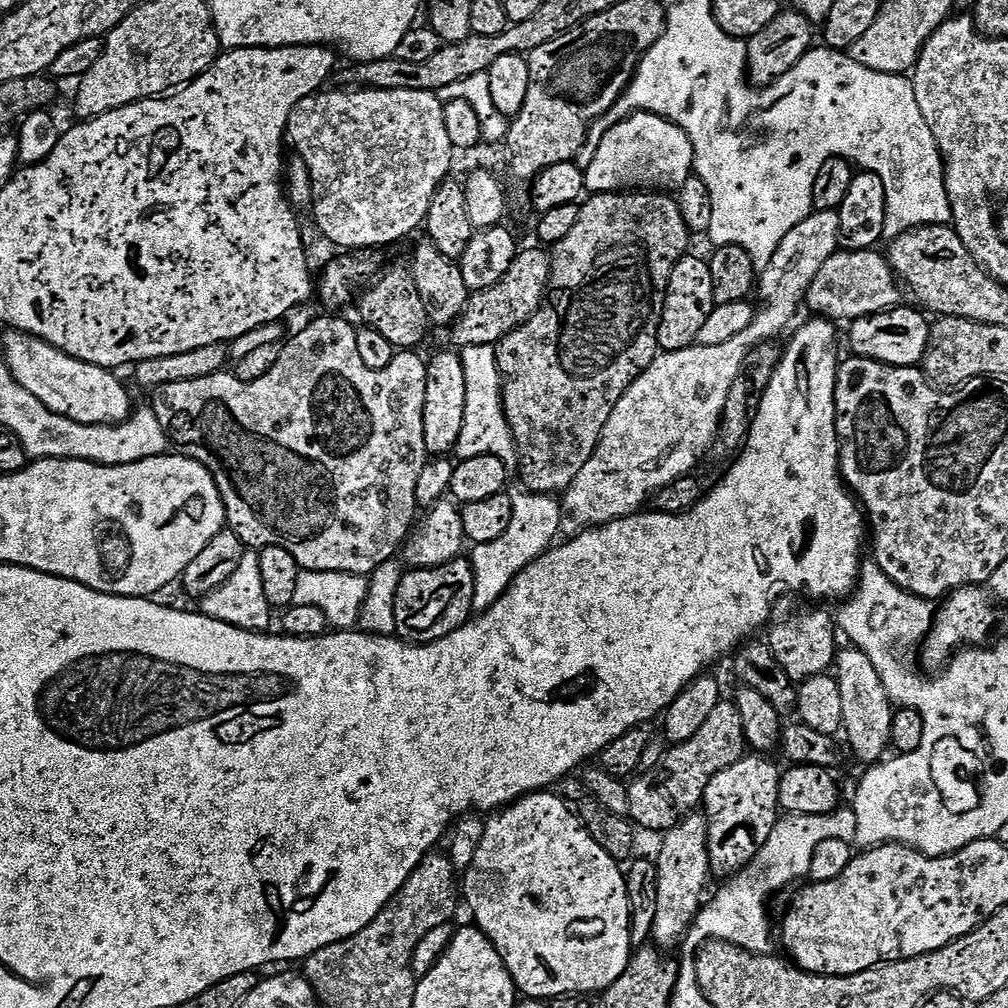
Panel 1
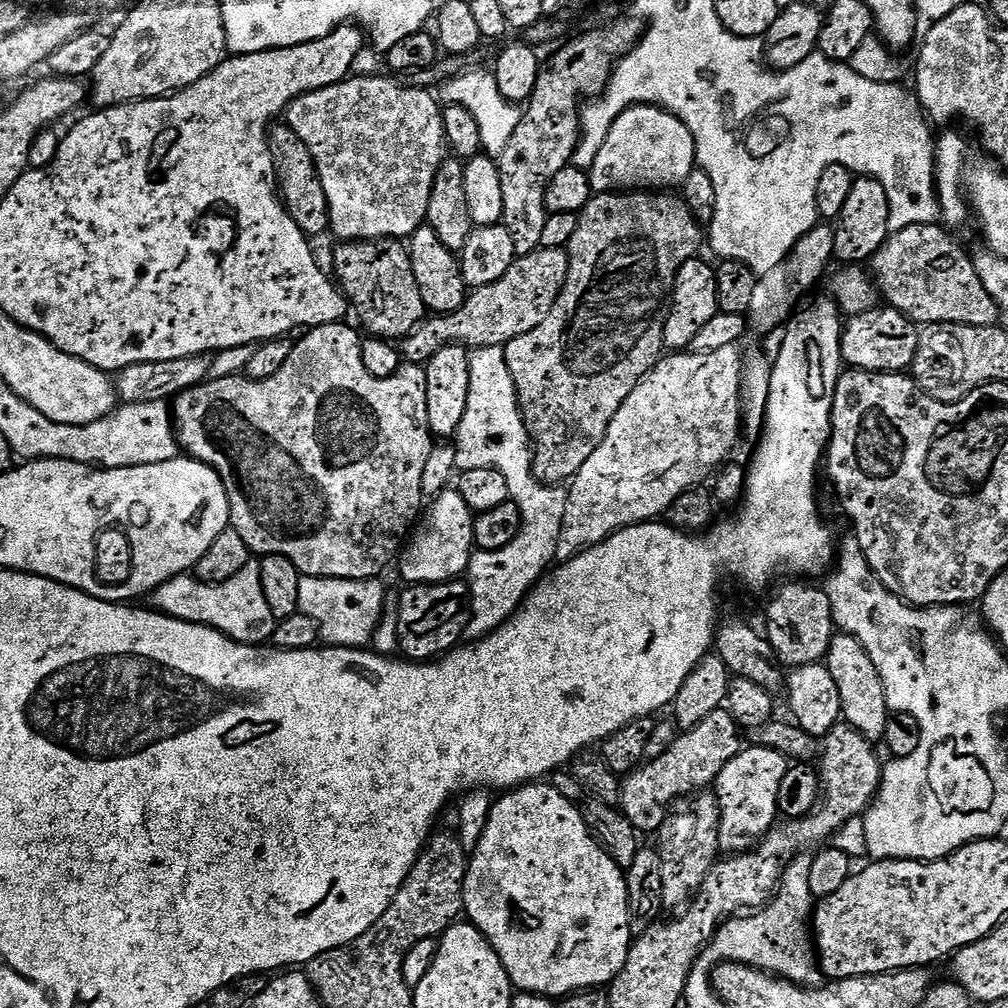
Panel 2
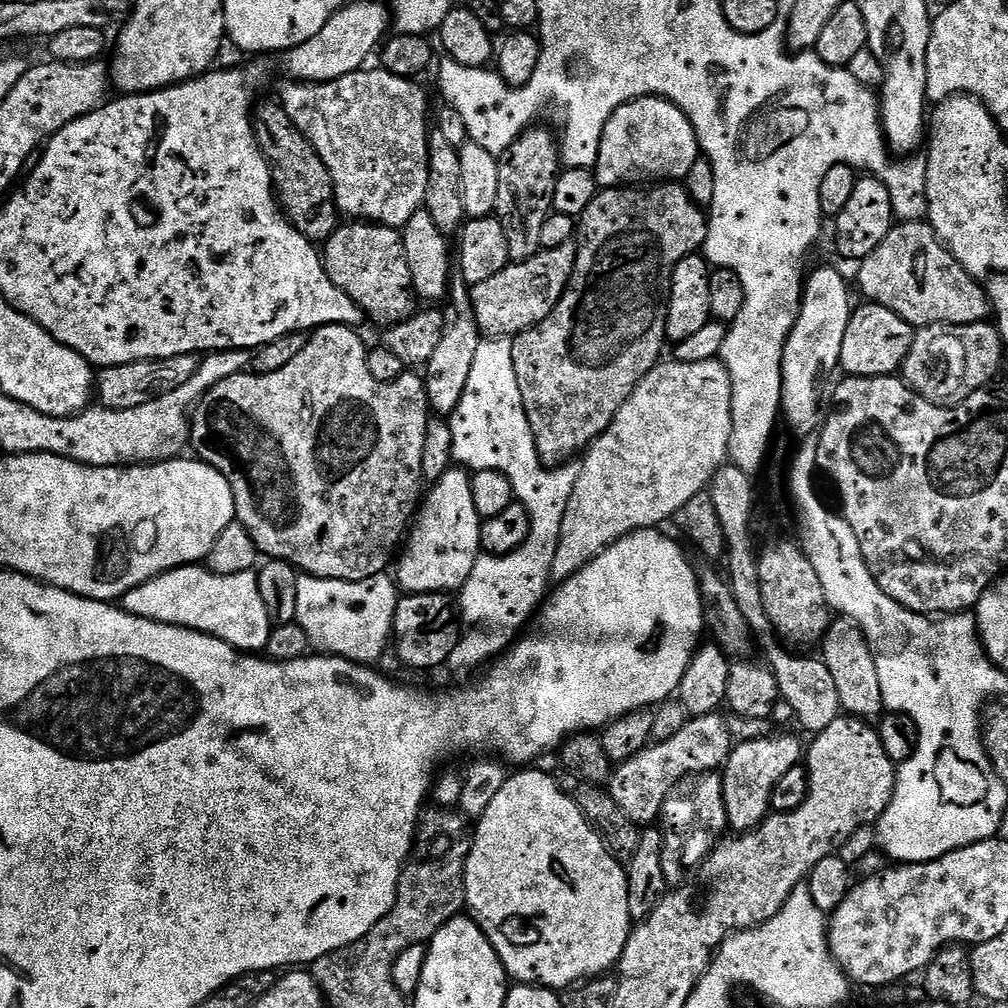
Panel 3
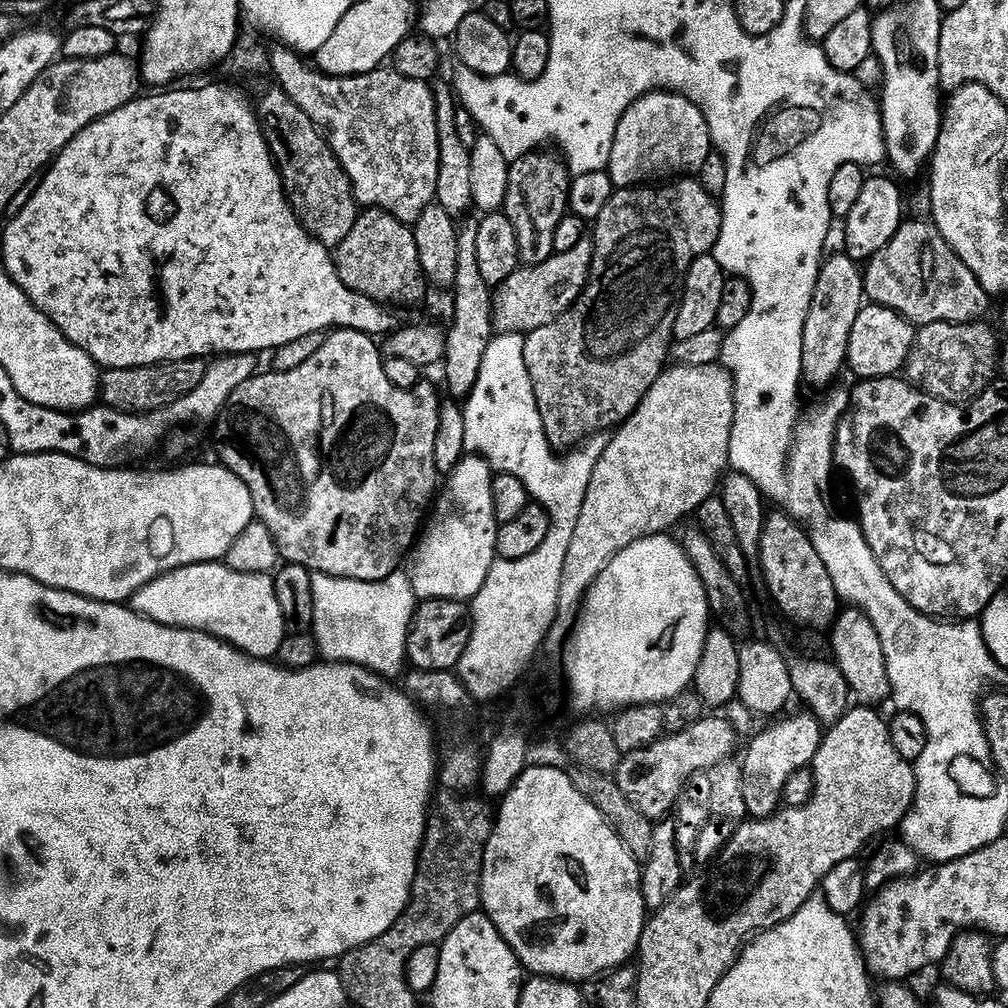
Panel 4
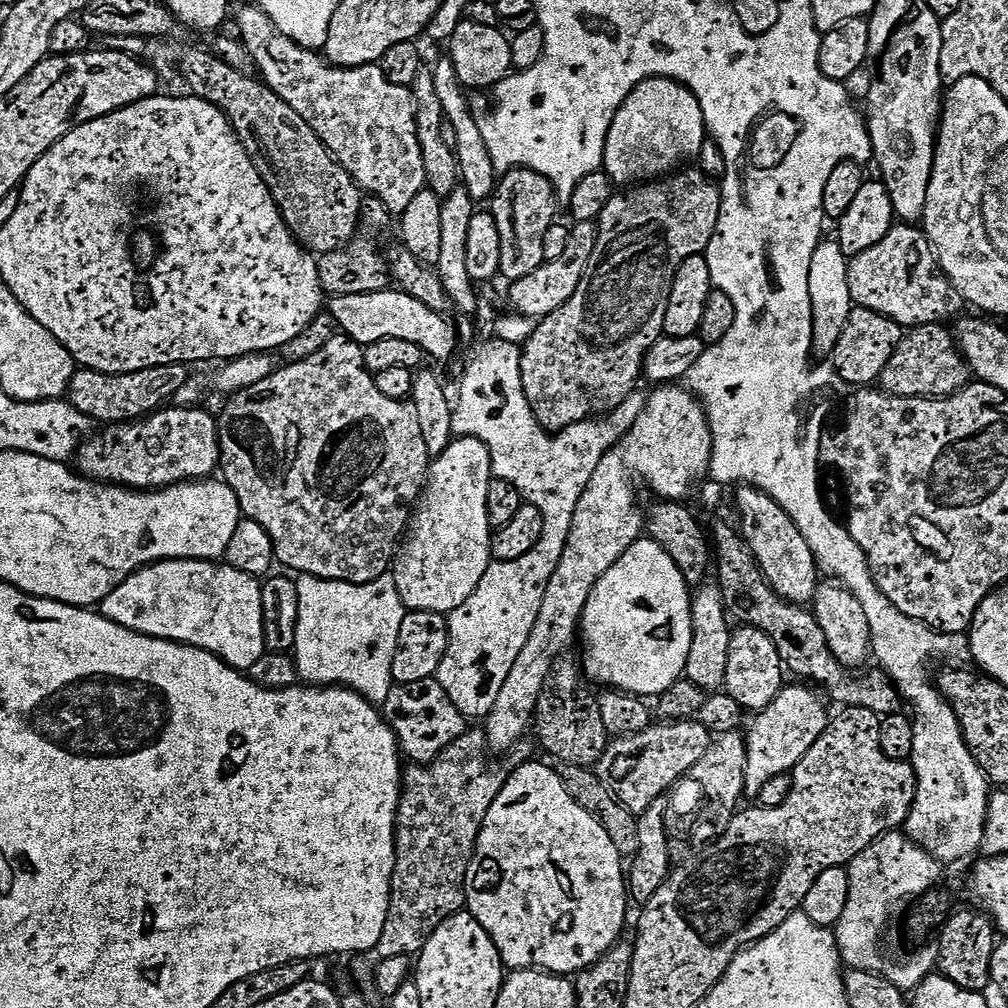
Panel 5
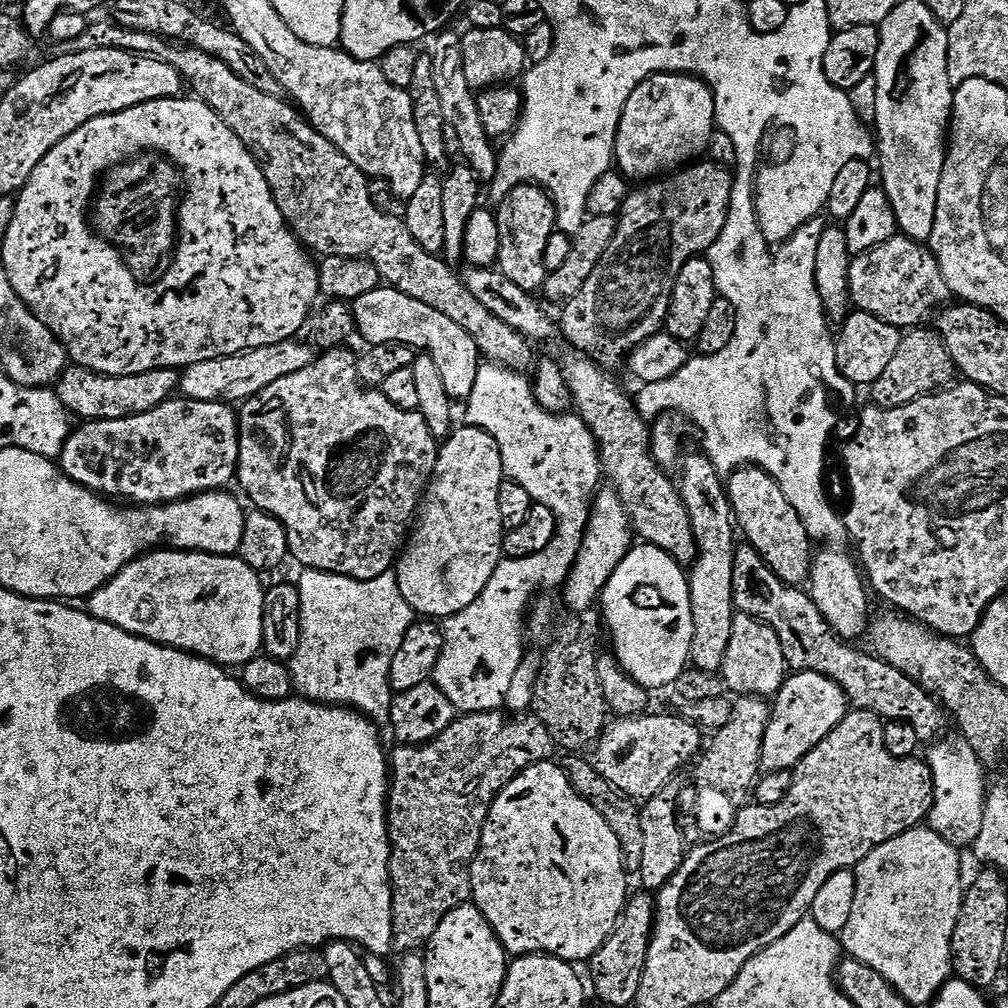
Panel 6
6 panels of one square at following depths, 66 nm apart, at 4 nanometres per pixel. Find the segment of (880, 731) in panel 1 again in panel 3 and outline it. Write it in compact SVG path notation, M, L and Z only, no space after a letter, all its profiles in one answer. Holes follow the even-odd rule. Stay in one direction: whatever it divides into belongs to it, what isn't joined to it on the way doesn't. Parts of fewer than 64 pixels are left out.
M833 619L823 638L823 648L822 659L834 676L843 711L857 718L873 718L872 716L876 715L879 717L885 711L882 682L878 682L878 666L862 629L850 619Z

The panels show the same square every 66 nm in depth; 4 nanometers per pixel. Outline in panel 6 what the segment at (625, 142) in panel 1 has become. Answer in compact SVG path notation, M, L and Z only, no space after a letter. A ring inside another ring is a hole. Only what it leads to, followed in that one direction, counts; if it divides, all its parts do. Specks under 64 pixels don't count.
M659 72L636 87L622 110L615 167L629 181L651 182L703 157L716 131L716 107L708 85L687 74Z

